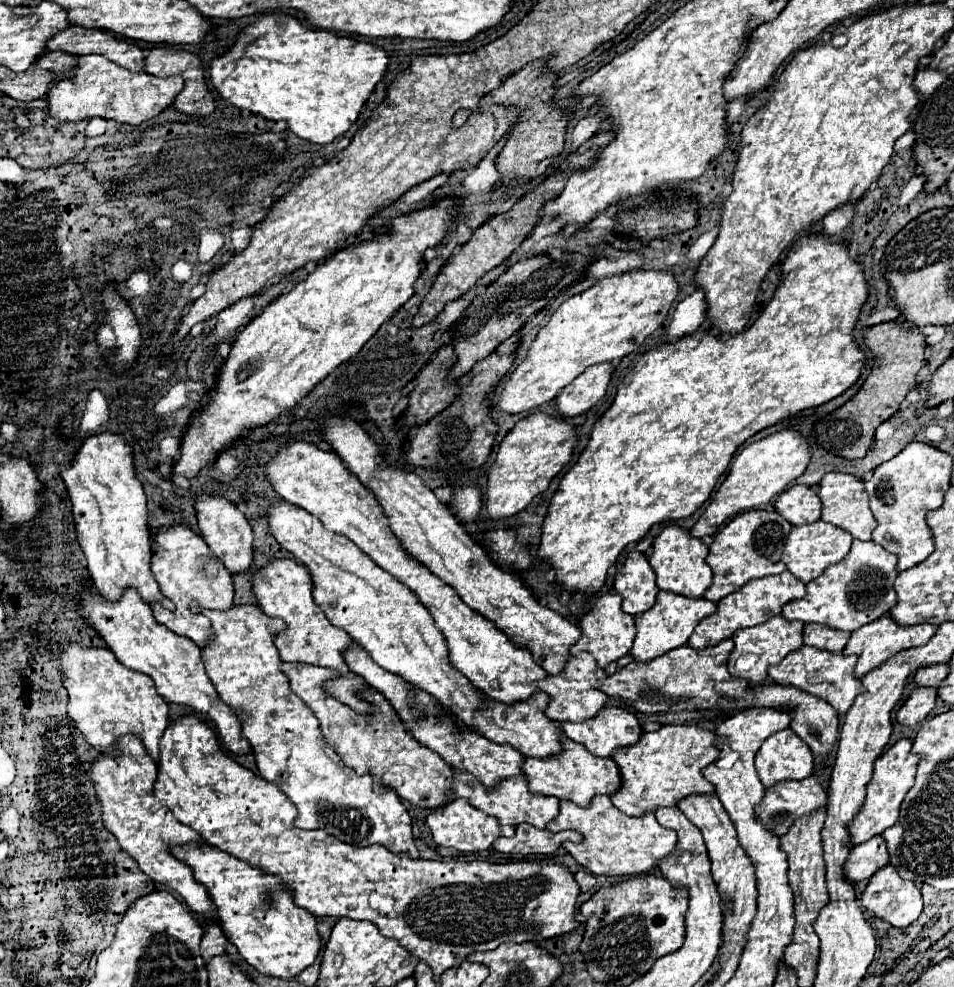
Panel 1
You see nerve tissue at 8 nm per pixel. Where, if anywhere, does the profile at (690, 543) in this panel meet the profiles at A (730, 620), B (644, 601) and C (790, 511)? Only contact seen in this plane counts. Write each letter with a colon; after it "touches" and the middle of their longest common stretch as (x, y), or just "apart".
A: apart
B: touches (654, 574)
C: apart

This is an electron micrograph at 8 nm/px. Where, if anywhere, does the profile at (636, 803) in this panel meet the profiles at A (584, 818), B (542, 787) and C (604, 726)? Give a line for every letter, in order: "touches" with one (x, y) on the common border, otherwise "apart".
A: touches (627, 813)
B: touches (620, 775)
C: touches (628, 747)

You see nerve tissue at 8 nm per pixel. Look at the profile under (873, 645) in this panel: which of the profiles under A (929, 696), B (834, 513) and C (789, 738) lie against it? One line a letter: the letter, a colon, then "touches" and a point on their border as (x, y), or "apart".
A: apart
B: apart
C: apart

